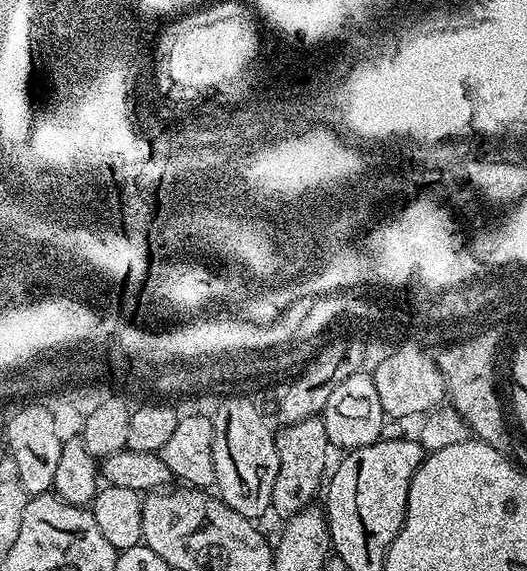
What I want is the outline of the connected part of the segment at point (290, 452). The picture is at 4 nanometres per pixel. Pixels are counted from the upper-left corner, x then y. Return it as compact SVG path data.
M313 417L297 423L289 423L284 432L276 435L278 449L278 477L274 477L274 493L272 494L273 512L281 515L281 520L287 521L299 511L313 506L316 494L321 494L322 484L326 479L328 467L328 451L330 444L326 437L326 425L323 418Z

